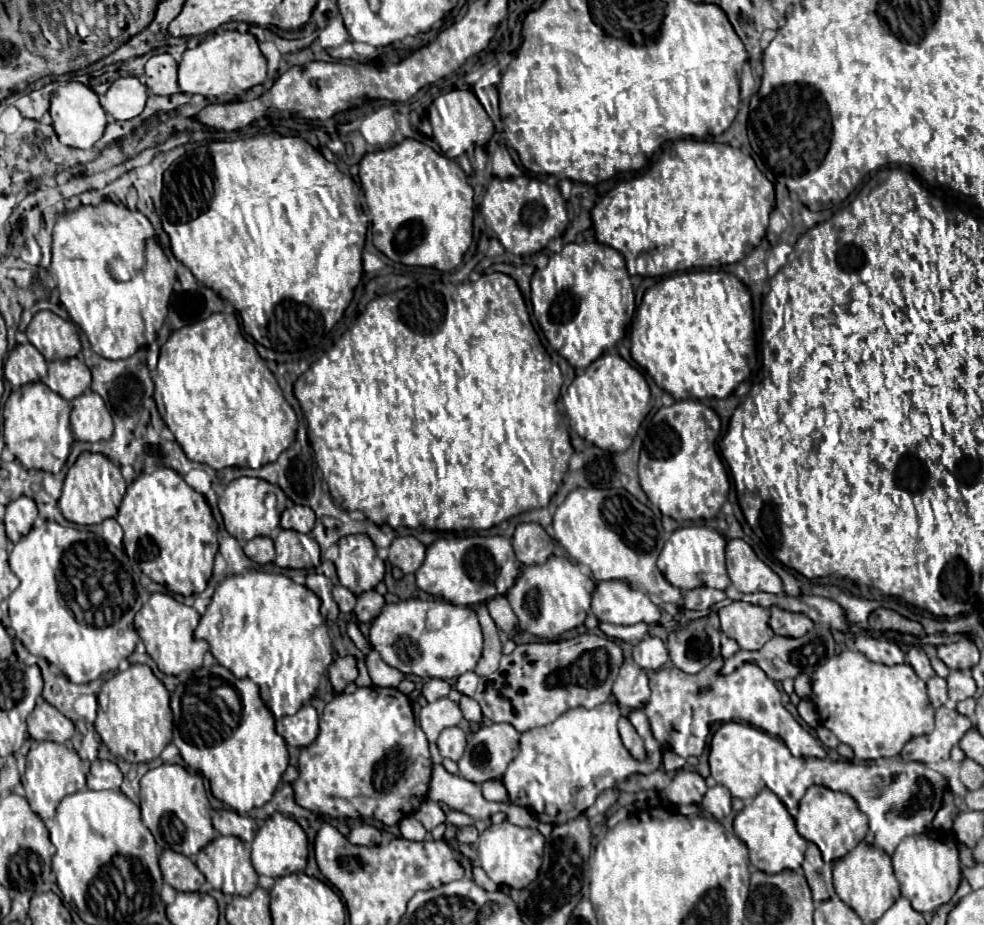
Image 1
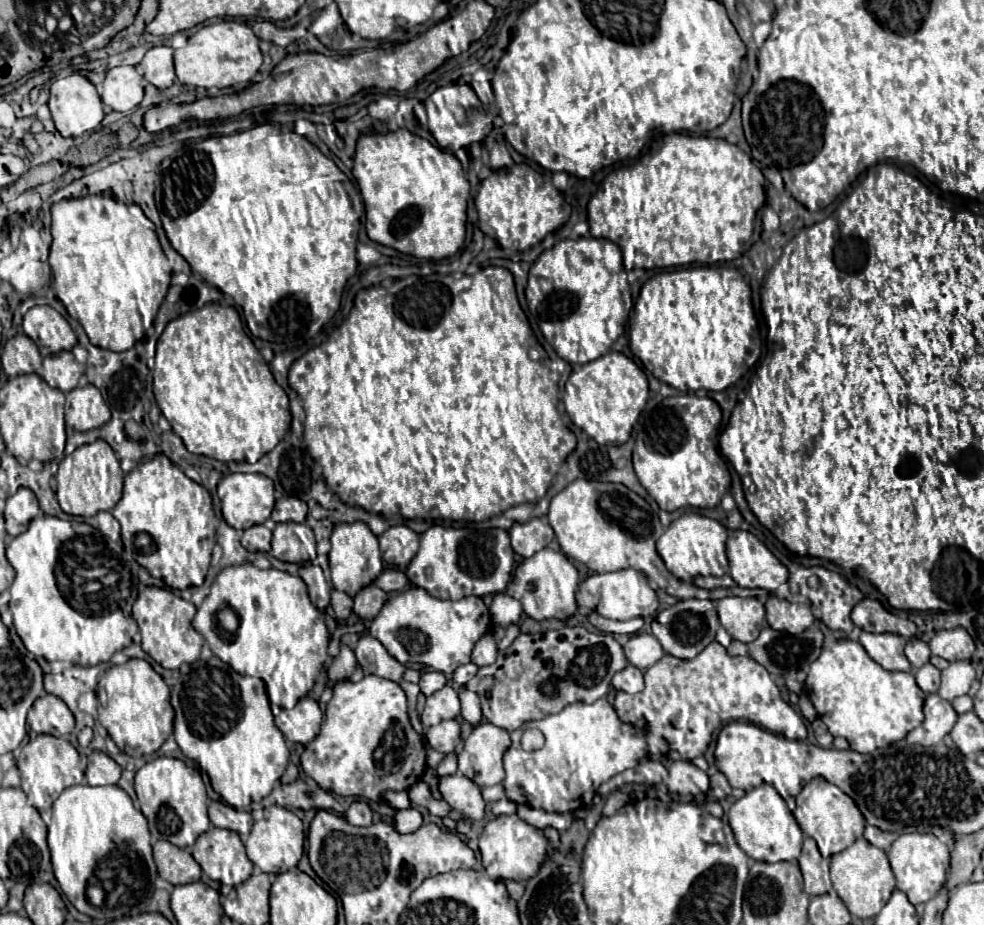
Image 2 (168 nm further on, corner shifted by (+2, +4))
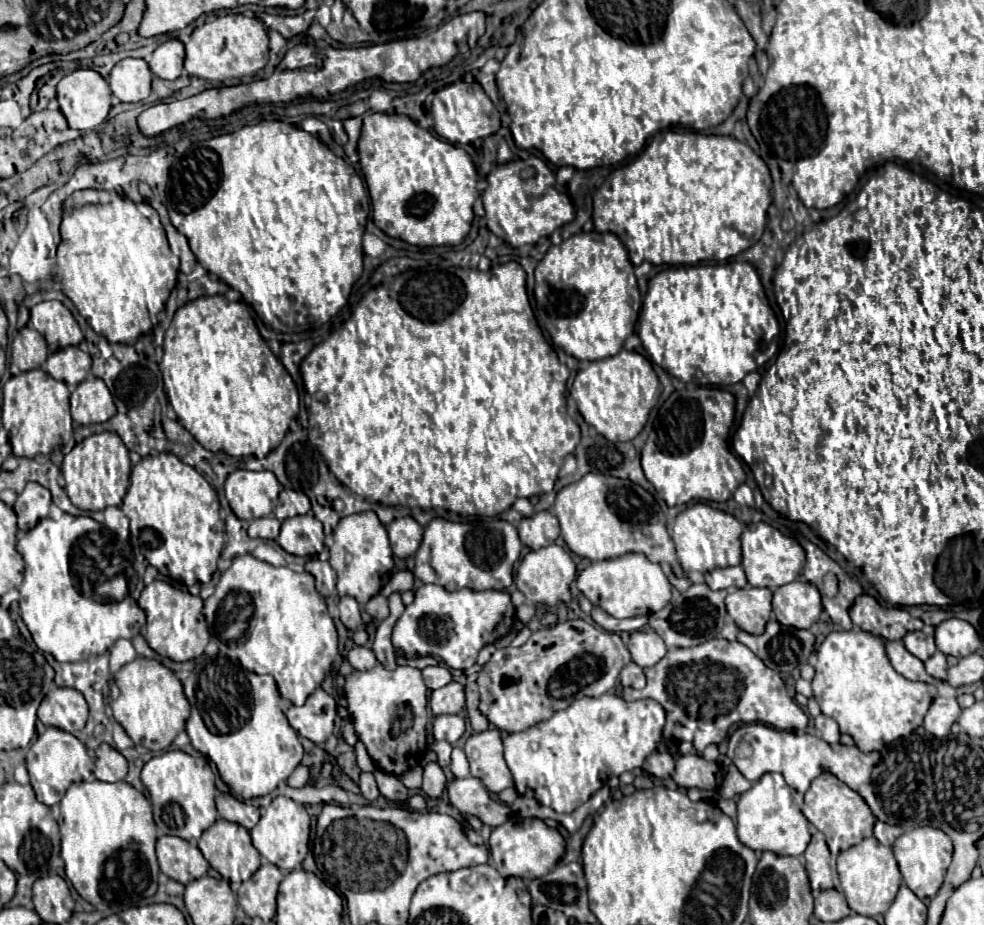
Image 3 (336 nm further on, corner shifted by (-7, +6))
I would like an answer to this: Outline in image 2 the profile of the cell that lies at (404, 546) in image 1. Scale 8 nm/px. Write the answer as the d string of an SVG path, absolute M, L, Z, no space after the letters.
M391 526L379 536L383 560L399 570L405 570L419 548L419 534L407 526Z

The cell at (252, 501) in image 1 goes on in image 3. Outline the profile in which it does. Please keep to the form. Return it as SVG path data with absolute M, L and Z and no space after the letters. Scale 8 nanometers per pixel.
M234 470L226 478L226 498L240 520L272 516L280 484L272 472Z

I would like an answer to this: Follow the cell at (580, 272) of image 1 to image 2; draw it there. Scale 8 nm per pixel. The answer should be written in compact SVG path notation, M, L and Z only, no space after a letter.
M579 238L579 240L561 240L551 250L545 250L529 270L527 284L527 306L535 318L545 340L555 348L557 356L569 364L587 364L603 354L607 354L613 342L625 332L629 313L633 308L633 299L629 290L627 271L621 258L621 248L603 238Z

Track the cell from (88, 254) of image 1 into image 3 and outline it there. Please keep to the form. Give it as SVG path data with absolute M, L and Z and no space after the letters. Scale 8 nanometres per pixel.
M78 190L62 204L60 234L58 270L62 276L62 292L74 302L78 312L98 334L108 342L134 344L152 329L152 322L158 324L156 316L164 310L166 300L176 286L180 260L172 254L166 232L153 207L145 201L136 204L108 190Z

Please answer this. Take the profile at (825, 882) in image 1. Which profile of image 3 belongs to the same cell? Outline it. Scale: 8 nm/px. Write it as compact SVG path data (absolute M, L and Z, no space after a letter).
M812 828L812 840L804 852L804 860L806 860L808 878L814 892L839 885L836 858L828 850L824 834L820 834L816 828Z

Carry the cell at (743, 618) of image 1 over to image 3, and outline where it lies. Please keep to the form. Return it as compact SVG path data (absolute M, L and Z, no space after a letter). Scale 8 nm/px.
M740 588L726 596L726 608L736 626L748 634L762 634L772 608L772 596L768 588Z

